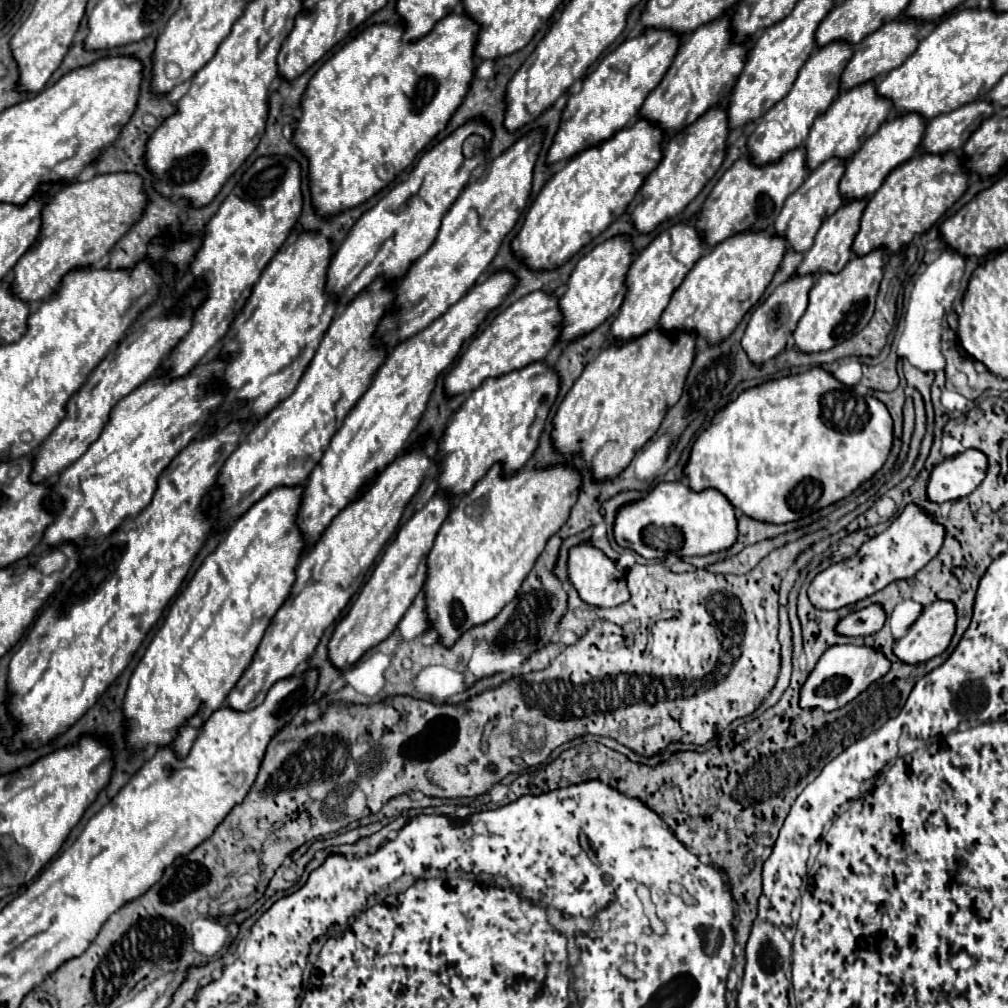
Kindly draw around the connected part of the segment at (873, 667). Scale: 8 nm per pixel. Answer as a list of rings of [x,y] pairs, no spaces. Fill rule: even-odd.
[[[835,645],[829,647],[821,659],[817,661],[815,669],[811,671],[809,679],[801,687],[801,707],[821,707],[823,711],[835,711],[863,693],[871,683],[881,679],[891,667],[891,661],[875,647],[867,645]]]

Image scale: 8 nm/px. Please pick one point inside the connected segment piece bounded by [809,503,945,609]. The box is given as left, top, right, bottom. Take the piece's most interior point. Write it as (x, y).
(913, 539)

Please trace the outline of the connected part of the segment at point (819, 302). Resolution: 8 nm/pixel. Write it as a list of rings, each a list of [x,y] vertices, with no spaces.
[[[875,249],[863,257],[853,255],[849,259],[849,263],[843,267],[843,271],[839,271],[835,275],[831,275],[831,273],[819,275],[815,285],[809,291],[807,311],[805,311],[803,319],[799,319],[799,323],[793,331],[795,347],[803,353],[827,351],[827,349],[851,339],[851,335],[859,333],[869,323],[869,319],[875,311],[875,297],[877,297],[879,283],[883,277],[881,267],[883,267],[883,251]]]

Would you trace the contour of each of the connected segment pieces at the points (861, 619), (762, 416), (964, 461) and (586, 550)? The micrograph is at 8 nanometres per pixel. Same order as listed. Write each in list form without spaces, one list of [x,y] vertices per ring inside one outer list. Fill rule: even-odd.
[[[869,605],[865,609],[853,611],[851,615],[847,615],[845,619],[839,621],[837,625],[837,633],[841,635],[851,635],[851,637],[865,637],[871,633],[877,633],[883,623],[885,623],[885,611],[881,605]]]
[[[813,367],[801,375],[791,375],[791,377],[783,377],[777,381],[769,381],[763,383],[759,387],[747,389],[745,393],[741,393],[733,403],[729,403],[723,411],[719,411],[711,423],[709,429],[705,429],[693,449],[691,449],[691,457],[689,463],[685,467],[685,475],[689,479],[689,485],[693,491],[705,491],[705,489],[717,489],[721,491],[739,511],[743,511],[745,515],[757,519],[757,521],[765,521],[765,523],[789,523],[789,521],[797,521],[803,519],[847,495],[851,495],[863,481],[871,479],[887,461],[889,451],[893,445],[893,423],[891,423],[891,415],[887,411],[887,407],[883,407],[883,403],[879,399],[875,399],[869,393],[859,393],[855,387],[847,387],[843,383],[839,383],[831,373],[827,373],[821,367]]]
[[[967,449],[939,463],[929,479],[927,495],[935,503],[959,499],[977,489],[987,475],[987,457],[979,449]]]
[[[583,543],[583,545],[577,545],[571,549],[569,577],[579,591],[579,597],[593,607],[617,607],[631,597],[627,591],[625,575],[615,569],[615,561],[611,561],[601,549],[593,547],[591,543]]]

